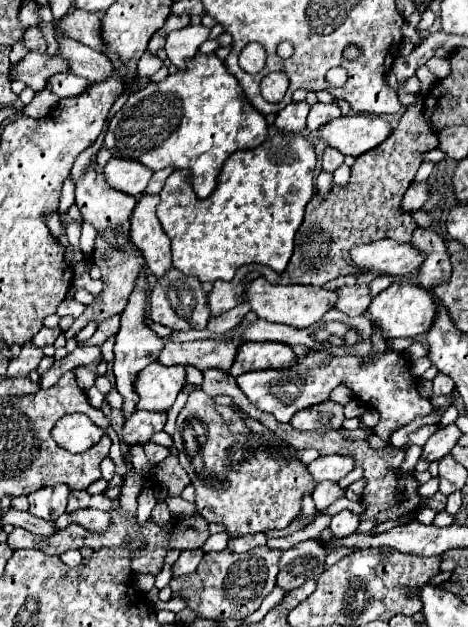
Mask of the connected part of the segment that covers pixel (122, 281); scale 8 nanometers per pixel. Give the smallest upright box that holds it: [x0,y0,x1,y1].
[66,232,144,338]

